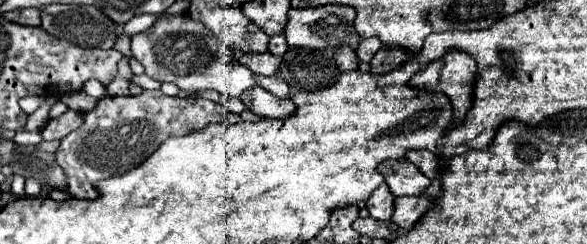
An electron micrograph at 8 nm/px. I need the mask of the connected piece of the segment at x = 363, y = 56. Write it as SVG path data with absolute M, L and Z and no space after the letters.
M369 37L369 39L363 39L361 43L359 43L359 47L357 47L357 57L361 59L361 61L371 61L371 57L381 49L381 41L379 39L375 39L375 37Z

